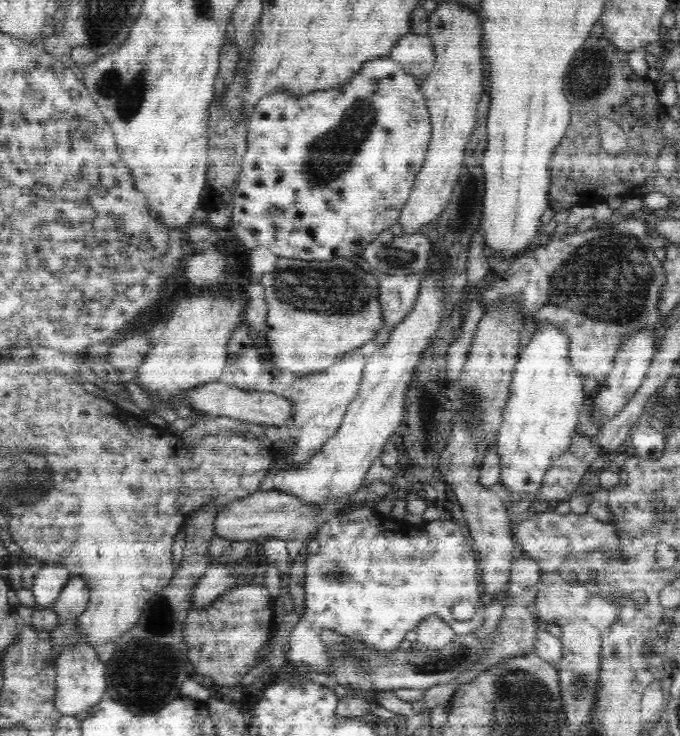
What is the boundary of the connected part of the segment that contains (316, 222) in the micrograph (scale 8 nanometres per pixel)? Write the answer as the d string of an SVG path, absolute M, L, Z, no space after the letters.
M389 55L367 60L352 79L346 80L342 86L336 86L332 90L311 92L307 95L294 95L284 90L267 94L251 110L246 127L247 145L231 204L233 214L229 224L230 231L248 248L265 246L278 257L303 261L351 259L350 256L356 256L354 259L359 261L362 250L380 232L395 229L402 208L410 196L416 175L422 168L432 134L426 99L419 90L419 81L413 75L407 74L407 67Z

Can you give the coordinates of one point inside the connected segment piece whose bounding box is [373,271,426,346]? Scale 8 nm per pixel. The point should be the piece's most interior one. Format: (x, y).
(397, 293)

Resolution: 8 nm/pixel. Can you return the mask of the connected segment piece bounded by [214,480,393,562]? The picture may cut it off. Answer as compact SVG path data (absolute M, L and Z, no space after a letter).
M380 480L368 486L362 486L359 492L350 499L327 499L308 506L305 502L278 491L254 492L244 499L234 500L219 509L214 521L214 534L231 542L254 541L259 536L276 537L283 540L290 552L290 561L305 552L306 543L314 536L318 528L338 510L351 502L380 499L392 492L391 484Z

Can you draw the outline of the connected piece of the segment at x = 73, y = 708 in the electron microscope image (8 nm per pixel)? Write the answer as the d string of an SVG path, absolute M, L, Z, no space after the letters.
M83 641L68 645L61 650L55 662L55 706L63 716L76 716L80 712L88 711L105 698L106 664L98 659L94 647L84 644Z

